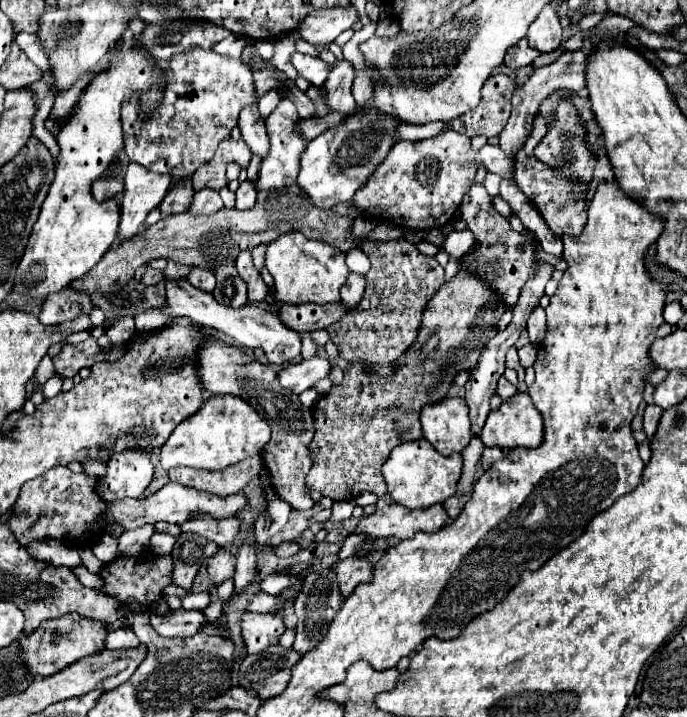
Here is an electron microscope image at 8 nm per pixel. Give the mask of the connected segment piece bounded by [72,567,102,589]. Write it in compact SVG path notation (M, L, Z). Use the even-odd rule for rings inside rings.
M74 567L74 569L72 569L72 573L74 573L74 575L80 579L80 583L82 583L82 585L86 585L86 587L96 589L96 587L100 587L100 585L102 585L102 579L100 579L98 575L88 573L84 567Z

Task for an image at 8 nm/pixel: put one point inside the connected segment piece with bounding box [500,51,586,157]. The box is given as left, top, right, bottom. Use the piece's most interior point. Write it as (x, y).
(567, 72)

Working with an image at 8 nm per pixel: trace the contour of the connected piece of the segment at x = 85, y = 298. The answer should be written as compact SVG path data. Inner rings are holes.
M68 287L56 295L50 295L40 311L40 321L44 325L60 325L72 321L80 315L88 315L94 309L90 295L80 291L68 291Z

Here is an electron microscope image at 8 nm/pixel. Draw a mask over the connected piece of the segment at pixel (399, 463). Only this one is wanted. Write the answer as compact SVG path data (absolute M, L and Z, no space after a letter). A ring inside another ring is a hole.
M408 441L392 449L388 461L382 465L382 477L386 481L388 495L408 507L408 509L426 509L438 503L444 503L456 493L456 483L462 471L462 455L444 457L430 447L428 441Z

